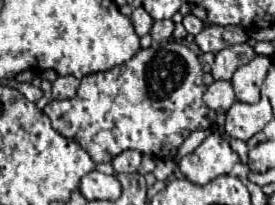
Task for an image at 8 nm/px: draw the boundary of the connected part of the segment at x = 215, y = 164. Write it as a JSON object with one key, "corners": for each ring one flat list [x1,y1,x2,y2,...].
{"corners":[[213,132,195,152,179,160,179,170,187,180,203,186,215,180,215,176,229,174,237,162,239,156,217,132]]}

